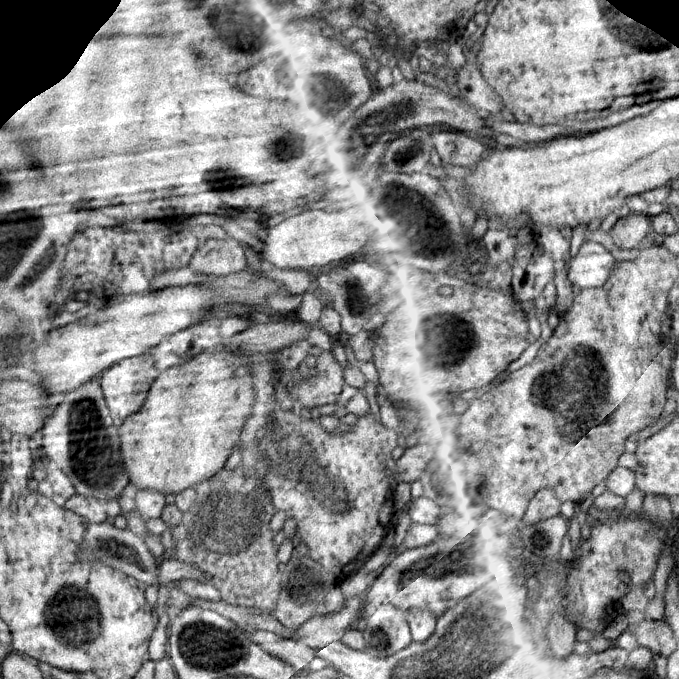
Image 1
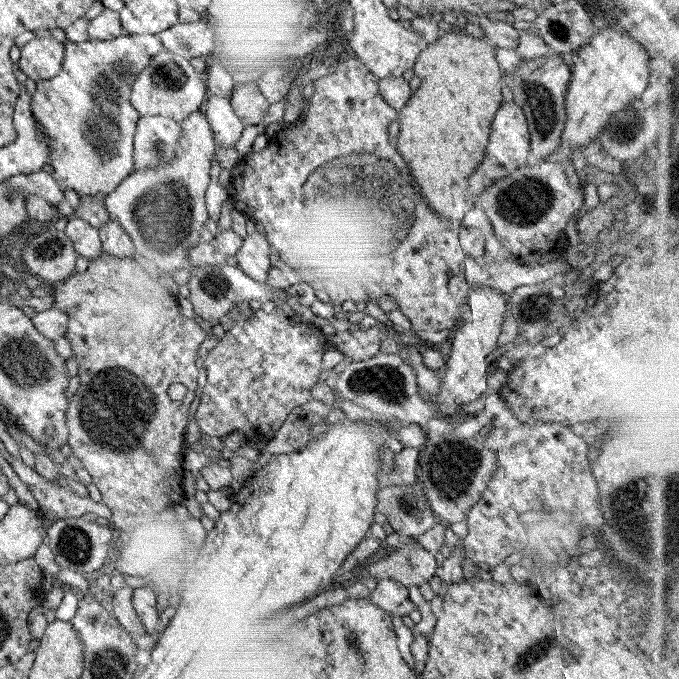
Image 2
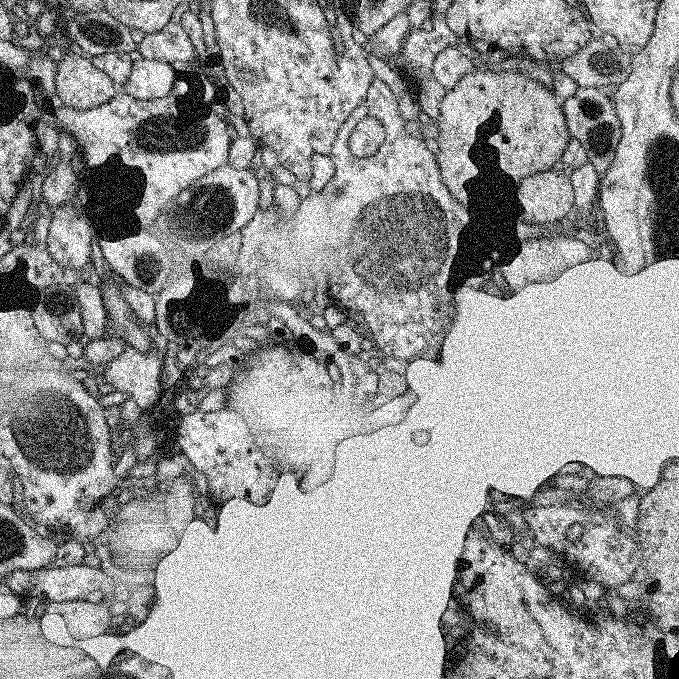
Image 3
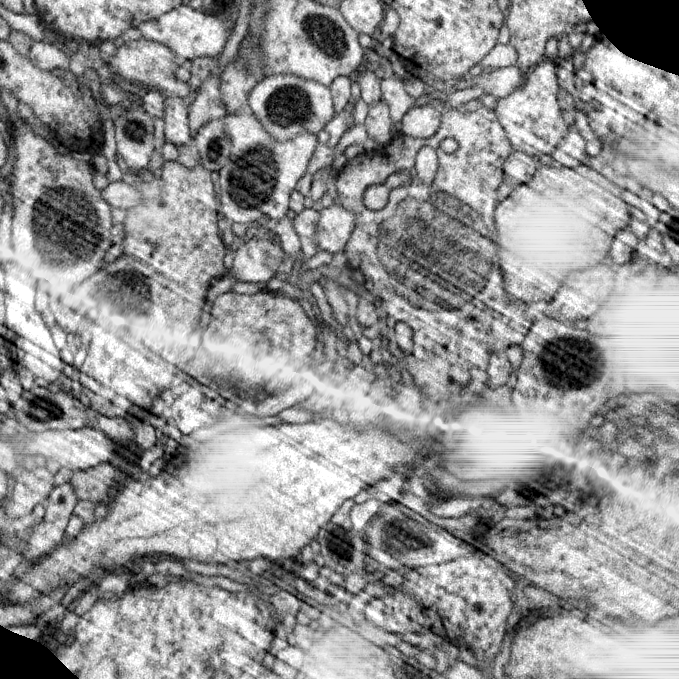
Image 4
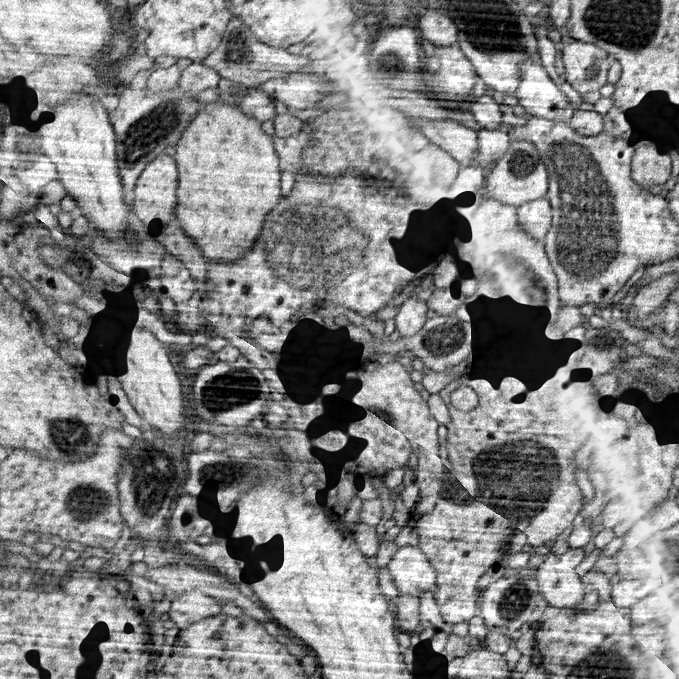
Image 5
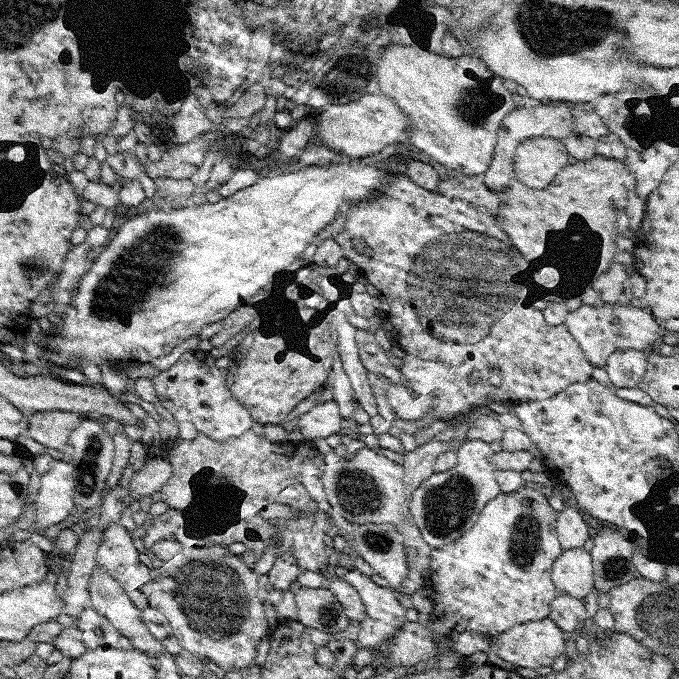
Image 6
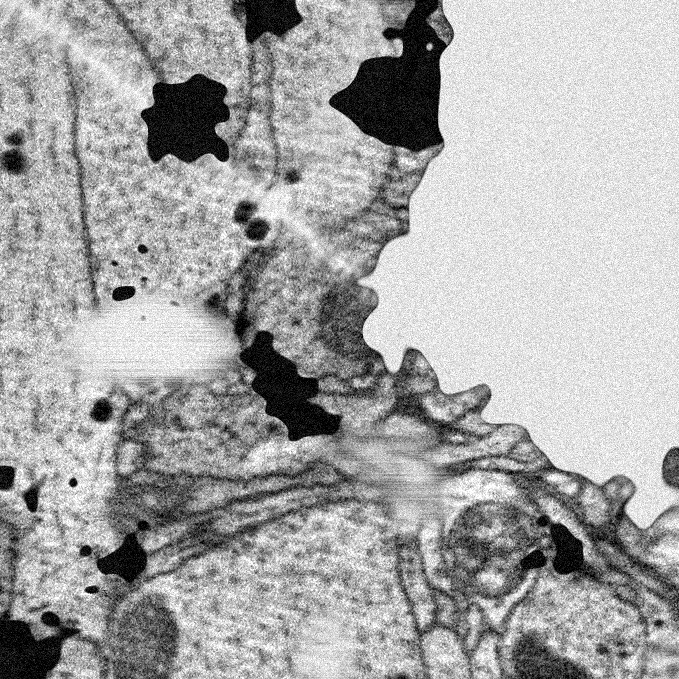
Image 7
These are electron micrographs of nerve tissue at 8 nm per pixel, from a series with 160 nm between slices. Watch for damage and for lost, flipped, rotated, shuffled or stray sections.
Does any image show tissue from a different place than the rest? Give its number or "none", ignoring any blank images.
7

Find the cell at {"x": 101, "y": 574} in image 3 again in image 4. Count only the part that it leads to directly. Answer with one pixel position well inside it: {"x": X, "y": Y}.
{"x": 83, "y": 450}

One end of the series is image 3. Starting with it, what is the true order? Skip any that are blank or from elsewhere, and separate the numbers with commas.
3, 6, 4, 2, 5, 1

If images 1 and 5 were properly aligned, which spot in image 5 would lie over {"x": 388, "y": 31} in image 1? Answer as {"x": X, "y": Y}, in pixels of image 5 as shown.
{"x": 96, "y": 596}

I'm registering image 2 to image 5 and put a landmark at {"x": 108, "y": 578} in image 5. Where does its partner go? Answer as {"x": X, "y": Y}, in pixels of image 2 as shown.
{"x": 473, "y": 586}

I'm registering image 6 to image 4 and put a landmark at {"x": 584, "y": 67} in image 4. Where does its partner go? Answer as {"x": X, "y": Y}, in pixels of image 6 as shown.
{"x": 671, "y": 316}

